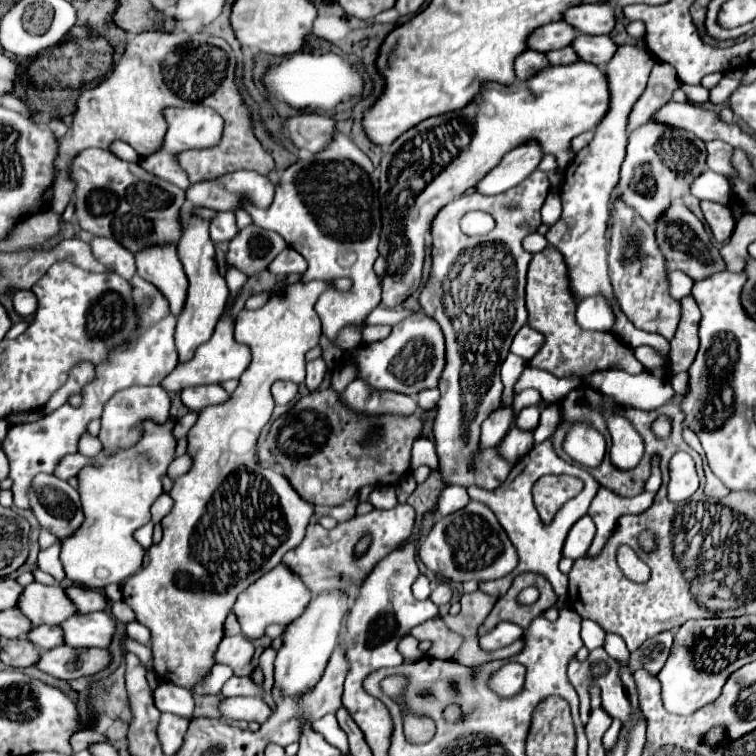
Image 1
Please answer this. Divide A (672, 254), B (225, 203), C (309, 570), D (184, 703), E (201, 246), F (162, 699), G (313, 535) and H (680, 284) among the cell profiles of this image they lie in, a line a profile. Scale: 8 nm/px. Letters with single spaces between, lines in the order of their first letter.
A
B
C G
D F
E
H

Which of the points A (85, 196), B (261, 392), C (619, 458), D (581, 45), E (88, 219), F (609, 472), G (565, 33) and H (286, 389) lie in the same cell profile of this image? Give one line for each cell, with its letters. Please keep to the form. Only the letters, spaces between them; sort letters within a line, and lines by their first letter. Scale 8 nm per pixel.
A E
B
C
D
F
G
H

